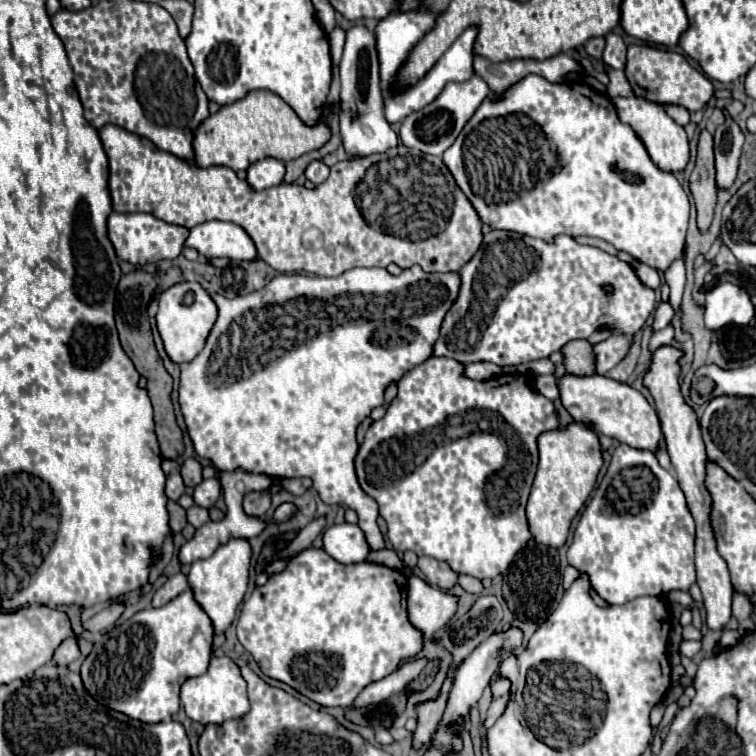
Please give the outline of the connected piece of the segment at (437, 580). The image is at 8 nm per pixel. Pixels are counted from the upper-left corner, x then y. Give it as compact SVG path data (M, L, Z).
M422 556L422 558L418 558L418 568L424 572L428 582L434 582L442 590L450 590L458 582L458 574L454 574L454 570L450 570L450 566L446 562Z

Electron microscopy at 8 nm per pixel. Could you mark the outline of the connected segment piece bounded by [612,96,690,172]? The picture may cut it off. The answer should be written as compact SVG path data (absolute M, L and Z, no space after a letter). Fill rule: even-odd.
M630 96L630 98L614 98L612 100L616 110L618 110L618 116L624 124L630 124L638 136L642 138L650 158L654 160L654 164L666 172L678 172L678 170L684 170L684 166L688 164L690 157L689 140L686 138L686 132L682 126L678 126L666 112L664 112L664 106L660 104L654 104L646 98L636 98L636 96Z

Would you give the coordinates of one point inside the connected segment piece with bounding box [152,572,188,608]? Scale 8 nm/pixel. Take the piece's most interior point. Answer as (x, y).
(174, 585)

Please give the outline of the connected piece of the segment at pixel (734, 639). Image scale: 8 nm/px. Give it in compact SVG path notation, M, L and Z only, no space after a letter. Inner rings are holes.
M724 629L721 635L719 645L721 648L734 647L741 639L737 630Z

